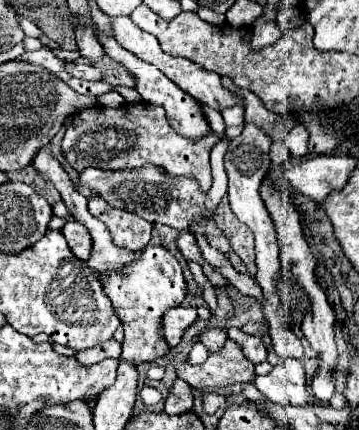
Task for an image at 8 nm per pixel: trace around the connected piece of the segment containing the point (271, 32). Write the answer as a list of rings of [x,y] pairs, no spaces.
[[[259,17],[259,19],[255,21],[255,25],[253,25],[251,49],[253,49],[253,51],[259,51],[259,49],[263,49],[263,47],[269,47],[269,45],[275,43],[275,39],[279,39],[279,35],[283,35],[283,33],[281,33],[281,29],[279,29],[277,23],[267,23],[267,21],[263,21],[263,19]]]

